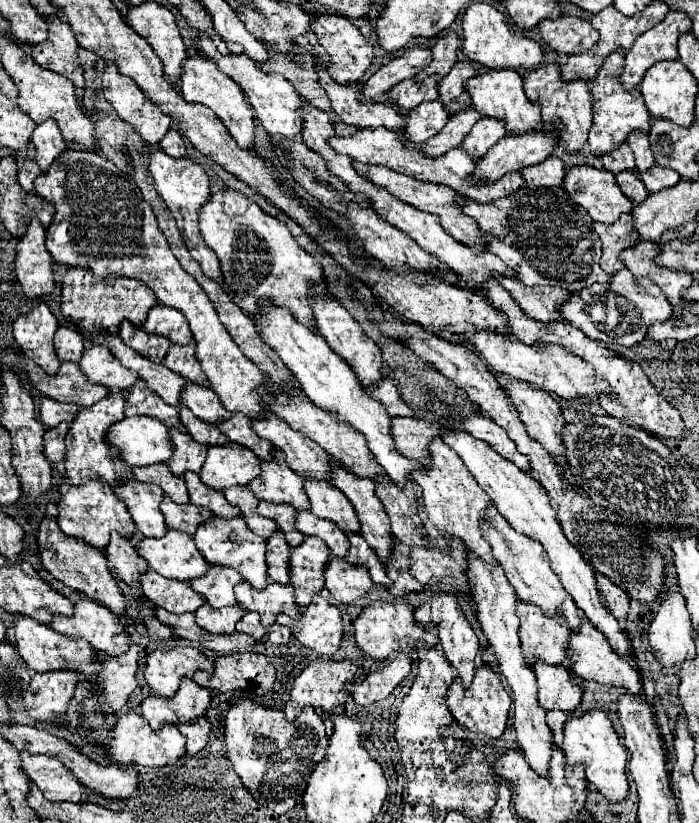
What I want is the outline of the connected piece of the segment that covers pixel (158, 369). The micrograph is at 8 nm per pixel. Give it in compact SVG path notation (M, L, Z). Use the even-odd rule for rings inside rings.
M103 335L103 337L113 355L117 355L125 367L135 371L153 393L157 393L165 403L173 407L181 405L181 391L185 389L185 379L181 375L165 369L163 365L151 363L143 355L137 355L137 351L125 347L117 335Z

